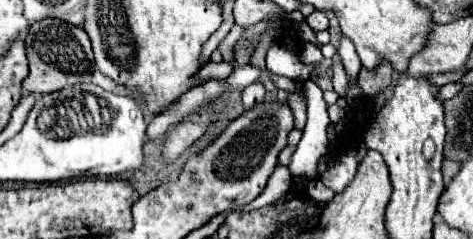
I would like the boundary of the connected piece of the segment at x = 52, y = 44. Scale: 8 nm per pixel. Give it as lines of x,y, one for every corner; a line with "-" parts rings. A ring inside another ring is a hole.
44,19
30,27
26,35
26,55
30,61
30,75
22,87
30,93
52,93
64,87
82,83
86,75
94,73
94,55
90,39
82,27
58,19

